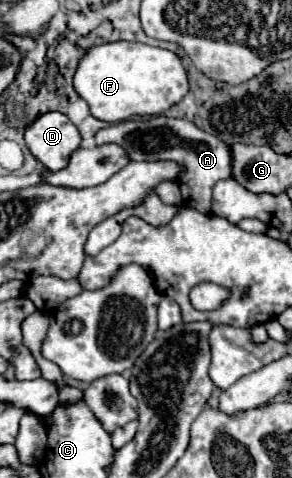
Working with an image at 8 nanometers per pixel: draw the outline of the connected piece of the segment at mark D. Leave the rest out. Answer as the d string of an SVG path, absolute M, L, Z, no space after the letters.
M45 112L39 114L27 128L25 128L25 144L31 150L31 154L49 170L61 170L67 166L67 160L75 148L81 144L81 136L77 126L61 112Z

